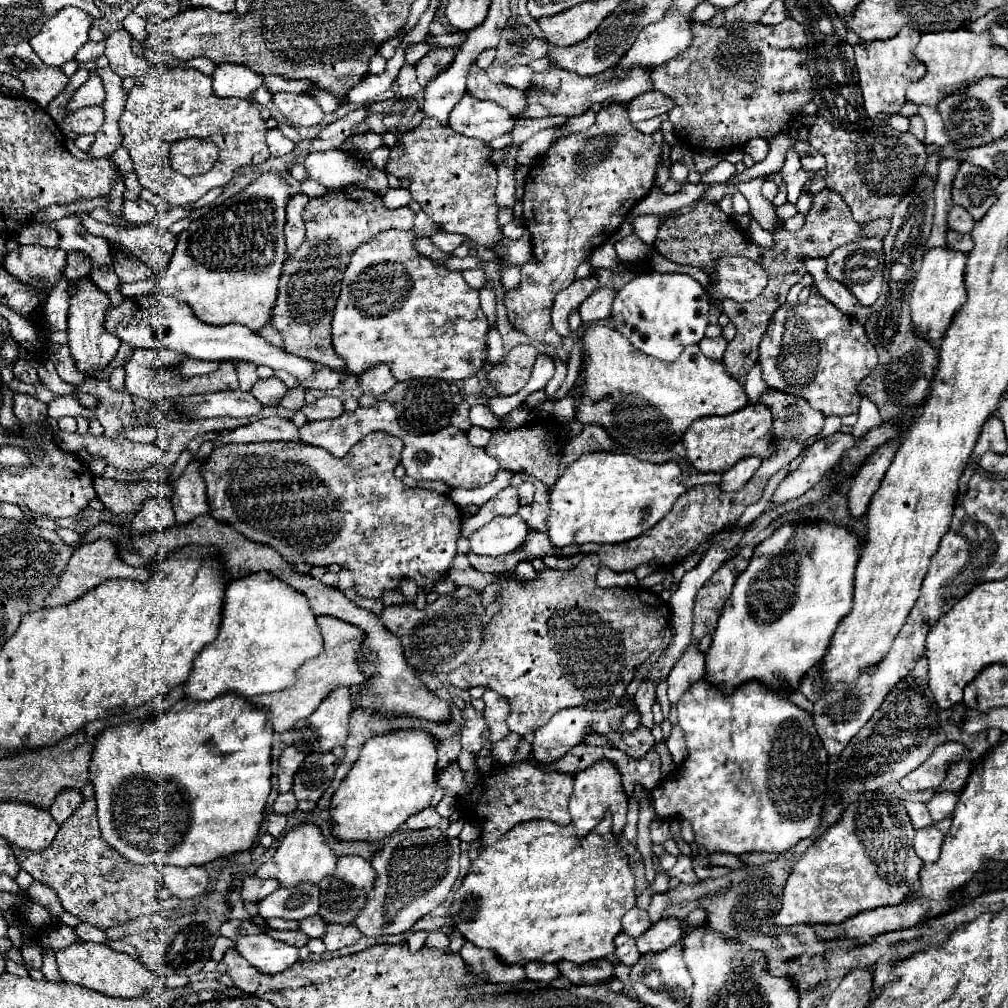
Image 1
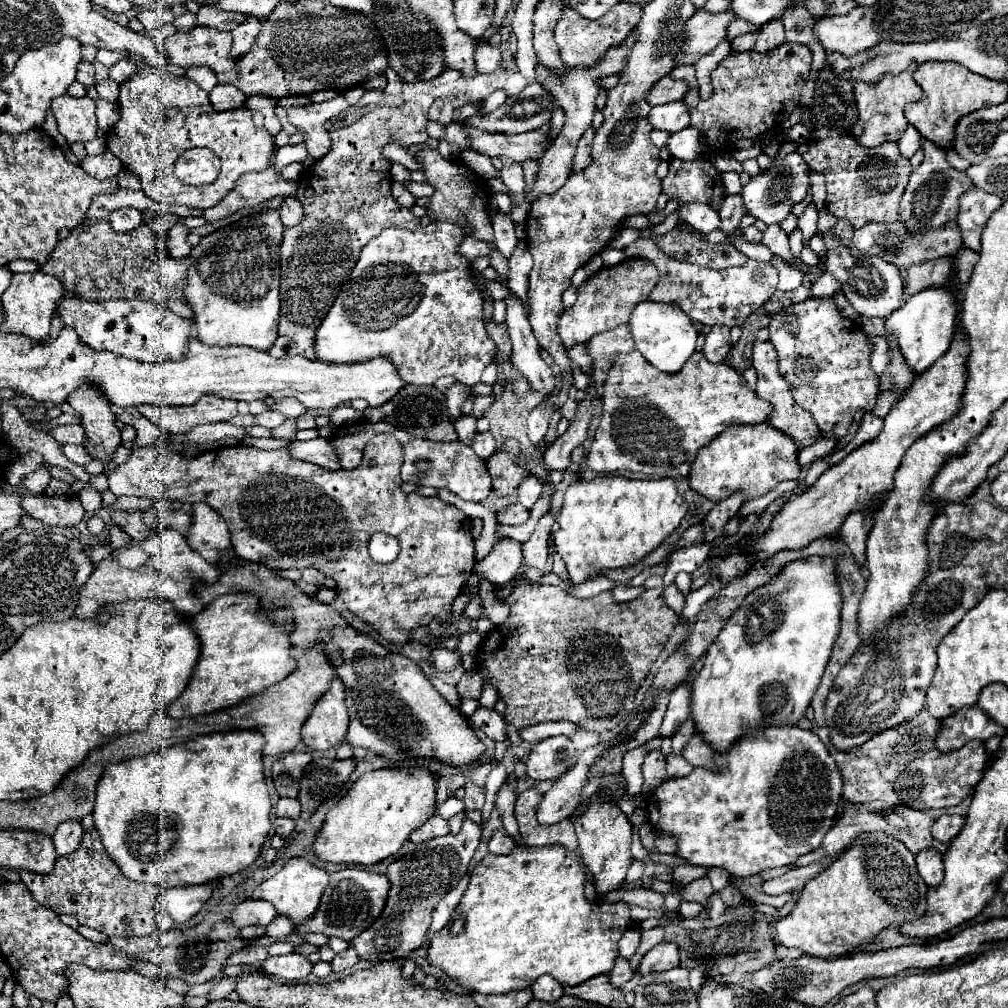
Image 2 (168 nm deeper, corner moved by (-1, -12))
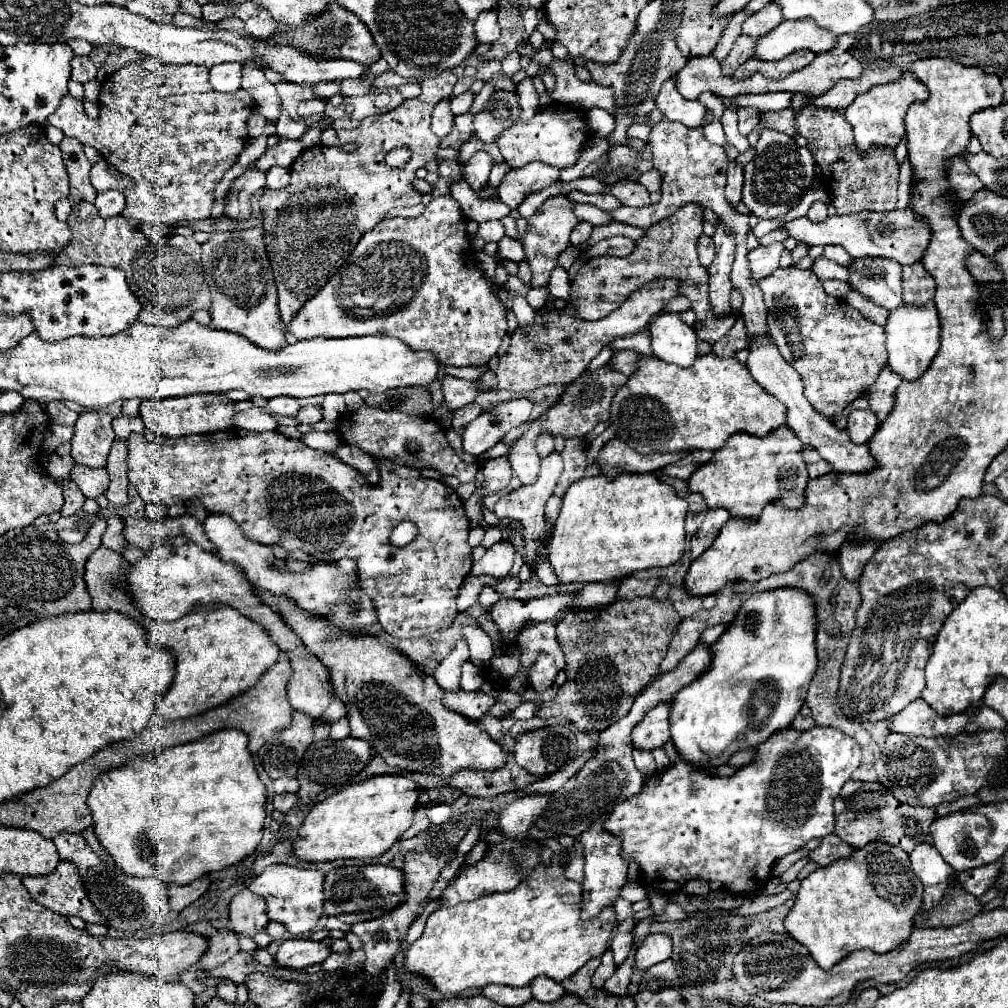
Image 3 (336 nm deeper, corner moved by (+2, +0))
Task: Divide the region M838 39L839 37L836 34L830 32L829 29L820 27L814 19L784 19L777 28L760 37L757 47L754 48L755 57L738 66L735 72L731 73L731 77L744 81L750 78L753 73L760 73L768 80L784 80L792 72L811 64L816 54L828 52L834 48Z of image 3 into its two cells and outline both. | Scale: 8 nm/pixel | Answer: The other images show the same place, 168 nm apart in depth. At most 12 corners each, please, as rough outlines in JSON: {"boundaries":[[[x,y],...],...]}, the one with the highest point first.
{"boundaries":[[[784,19],[760,37],[755,58],[780,60],[834,48],[814,19]],[[791,53],[780,60],[750,58],[731,73],[746,80],[760,73],[768,80],[784,80],[805,68],[816,54]]]}

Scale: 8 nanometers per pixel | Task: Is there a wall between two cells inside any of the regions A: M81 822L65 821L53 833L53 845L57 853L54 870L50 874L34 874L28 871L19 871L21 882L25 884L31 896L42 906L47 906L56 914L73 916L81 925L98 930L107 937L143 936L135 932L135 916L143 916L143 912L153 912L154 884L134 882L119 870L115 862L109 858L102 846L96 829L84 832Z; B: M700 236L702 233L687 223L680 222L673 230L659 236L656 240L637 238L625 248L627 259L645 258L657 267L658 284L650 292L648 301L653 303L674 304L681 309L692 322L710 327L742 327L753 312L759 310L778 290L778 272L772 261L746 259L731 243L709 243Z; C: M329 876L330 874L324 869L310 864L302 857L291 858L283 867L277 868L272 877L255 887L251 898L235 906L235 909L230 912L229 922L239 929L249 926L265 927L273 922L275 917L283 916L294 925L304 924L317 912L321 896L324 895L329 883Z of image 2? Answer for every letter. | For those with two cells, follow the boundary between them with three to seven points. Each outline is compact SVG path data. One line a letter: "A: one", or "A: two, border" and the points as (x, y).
A: two, border (84, 832), (78, 846), (71, 853), (57, 857)
B: two, border (656, 240), (656, 245), (673, 258), (697, 265), (721, 269), (746, 261)
C: two, border (251, 898), (268, 901), (278, 915)

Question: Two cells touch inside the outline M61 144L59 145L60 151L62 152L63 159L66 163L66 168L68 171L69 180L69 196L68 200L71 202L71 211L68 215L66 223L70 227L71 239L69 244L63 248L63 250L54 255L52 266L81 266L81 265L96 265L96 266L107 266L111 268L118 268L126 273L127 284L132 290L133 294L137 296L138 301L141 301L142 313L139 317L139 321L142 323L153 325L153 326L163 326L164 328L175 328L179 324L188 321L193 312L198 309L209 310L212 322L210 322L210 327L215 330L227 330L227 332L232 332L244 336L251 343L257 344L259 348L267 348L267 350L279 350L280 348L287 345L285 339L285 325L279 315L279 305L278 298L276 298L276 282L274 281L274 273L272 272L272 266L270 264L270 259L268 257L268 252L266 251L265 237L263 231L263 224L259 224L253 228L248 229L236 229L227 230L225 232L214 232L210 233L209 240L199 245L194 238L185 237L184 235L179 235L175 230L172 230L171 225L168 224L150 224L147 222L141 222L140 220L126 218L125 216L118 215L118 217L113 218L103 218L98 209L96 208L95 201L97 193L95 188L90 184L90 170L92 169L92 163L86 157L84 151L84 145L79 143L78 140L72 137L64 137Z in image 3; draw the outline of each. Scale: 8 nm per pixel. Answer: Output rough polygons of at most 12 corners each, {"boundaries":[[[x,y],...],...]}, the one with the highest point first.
{"boundaries":[[[72,137],[71,239],[52,266],[124,271],[139,321],[211,308],[199,243],[168,224],[103,218]],[[263,224],[200,245],[210,327],[286,346]]]}

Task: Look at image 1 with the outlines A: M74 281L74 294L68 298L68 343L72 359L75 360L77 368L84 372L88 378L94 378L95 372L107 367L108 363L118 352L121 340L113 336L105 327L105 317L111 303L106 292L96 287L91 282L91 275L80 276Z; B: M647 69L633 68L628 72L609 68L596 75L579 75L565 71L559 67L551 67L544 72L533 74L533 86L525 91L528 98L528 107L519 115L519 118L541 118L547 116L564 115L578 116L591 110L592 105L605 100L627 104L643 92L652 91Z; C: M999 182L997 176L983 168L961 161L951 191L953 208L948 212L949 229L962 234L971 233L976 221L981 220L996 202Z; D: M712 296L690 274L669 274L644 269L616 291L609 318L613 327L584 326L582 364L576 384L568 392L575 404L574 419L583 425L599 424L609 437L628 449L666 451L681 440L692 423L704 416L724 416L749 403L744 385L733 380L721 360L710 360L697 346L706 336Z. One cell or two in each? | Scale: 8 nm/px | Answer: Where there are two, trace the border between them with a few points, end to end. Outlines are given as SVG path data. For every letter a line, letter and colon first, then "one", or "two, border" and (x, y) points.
A: one
B: one
C: two, border (953, 205), (956, 204), (963, 207), (975, 221)
D: two, border (613, 327), (635, 347), (664, 361), (671, 361), (688, 345), (696, 345)

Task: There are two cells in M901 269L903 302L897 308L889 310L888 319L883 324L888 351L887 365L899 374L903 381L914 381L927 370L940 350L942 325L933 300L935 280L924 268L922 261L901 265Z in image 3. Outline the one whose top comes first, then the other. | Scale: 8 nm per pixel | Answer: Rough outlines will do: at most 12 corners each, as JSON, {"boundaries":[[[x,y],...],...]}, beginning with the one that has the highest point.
{"boundaries":[[[922,261],[901,265],[903,302],[935,298],[935,280]],[[935,301],[902,302],[883,327],[888,367],[917,380],[940,350]]]}

